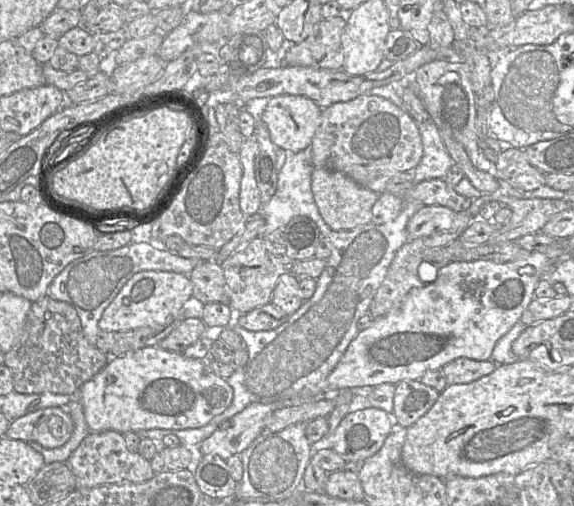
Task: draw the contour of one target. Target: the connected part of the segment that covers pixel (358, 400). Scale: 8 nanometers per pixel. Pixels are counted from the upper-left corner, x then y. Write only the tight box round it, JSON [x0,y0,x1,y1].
[349,383,396,414]

